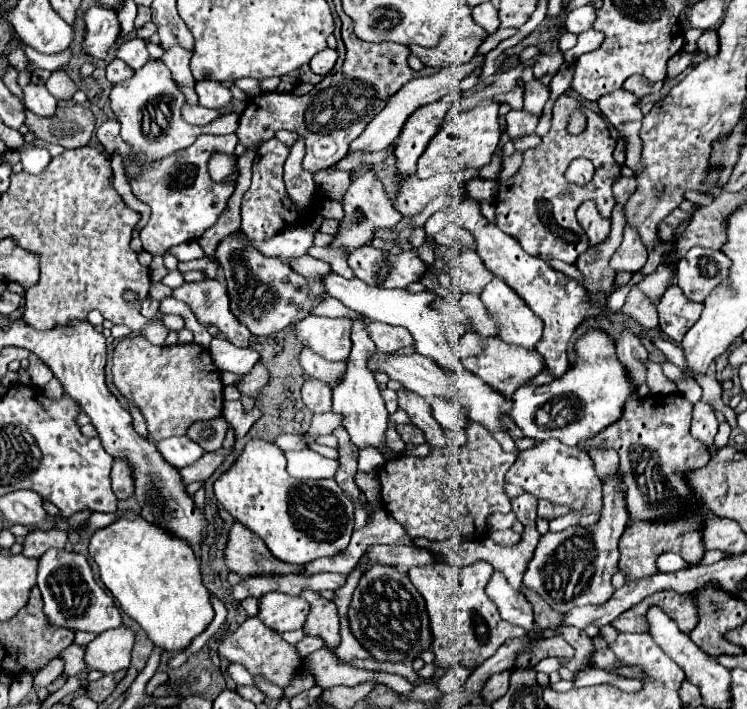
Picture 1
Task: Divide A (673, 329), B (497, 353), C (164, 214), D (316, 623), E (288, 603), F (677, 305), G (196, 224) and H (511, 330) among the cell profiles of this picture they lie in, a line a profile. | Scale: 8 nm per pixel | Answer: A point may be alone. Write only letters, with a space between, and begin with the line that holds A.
A F
B
C G
D
E
H

